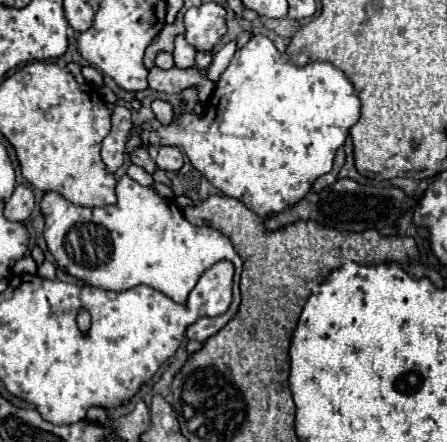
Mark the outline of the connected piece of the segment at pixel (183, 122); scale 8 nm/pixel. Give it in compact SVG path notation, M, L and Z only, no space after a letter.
M254 35L244 47L240 47L226 71L220 75L214 93L204 105L204 113L180 113L170 125L162 125L158 119L150 119L140 127L140 141L144 147L160 147L156 165L162 171L178 171L184 163L182 151L190 163L206 175L206 179L218 187L224 195L242 201L258 217L268 219L292 205L300 203L312 189L312 183L332 171L334 155L344 145L350 127L360 119L360 99L350 79L328 61L312 61L298 67L284 61L274 43L264 35Z

